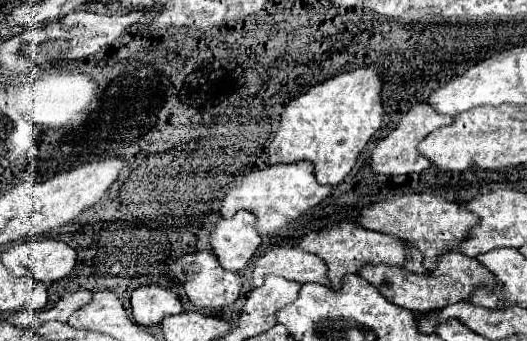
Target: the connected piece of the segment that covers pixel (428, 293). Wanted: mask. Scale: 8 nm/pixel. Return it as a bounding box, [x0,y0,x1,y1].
[359,253,497,313]

